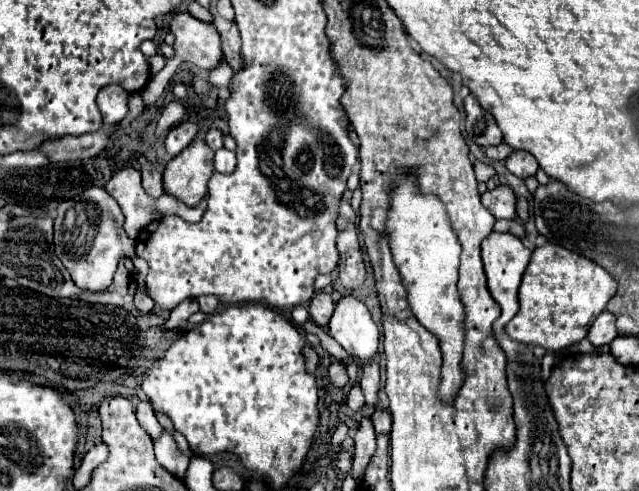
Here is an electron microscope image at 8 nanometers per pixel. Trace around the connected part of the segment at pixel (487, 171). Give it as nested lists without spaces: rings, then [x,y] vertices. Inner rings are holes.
[[[477,160],[475,162],[475,176],[477,176],[477,182],[487,182],[491,176],[495,176],[495,170],[493,170],[493,166]]]

